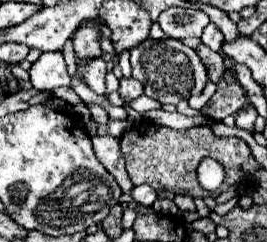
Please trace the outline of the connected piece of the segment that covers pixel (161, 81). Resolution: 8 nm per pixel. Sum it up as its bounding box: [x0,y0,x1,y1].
[131,39,209,105]

